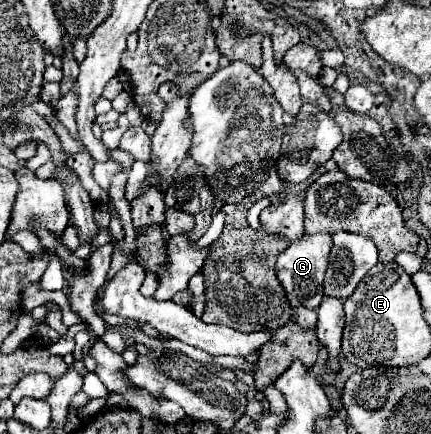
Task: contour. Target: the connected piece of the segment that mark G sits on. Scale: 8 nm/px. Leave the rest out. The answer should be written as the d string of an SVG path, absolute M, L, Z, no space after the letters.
M305 234L303 238L291 242L291 246L279 254L277 258L277 278L287 290L287 298L291 306L305 304L307 308L317 308L323 300L323 274L329 264L329 250L333 240L329 234Z

